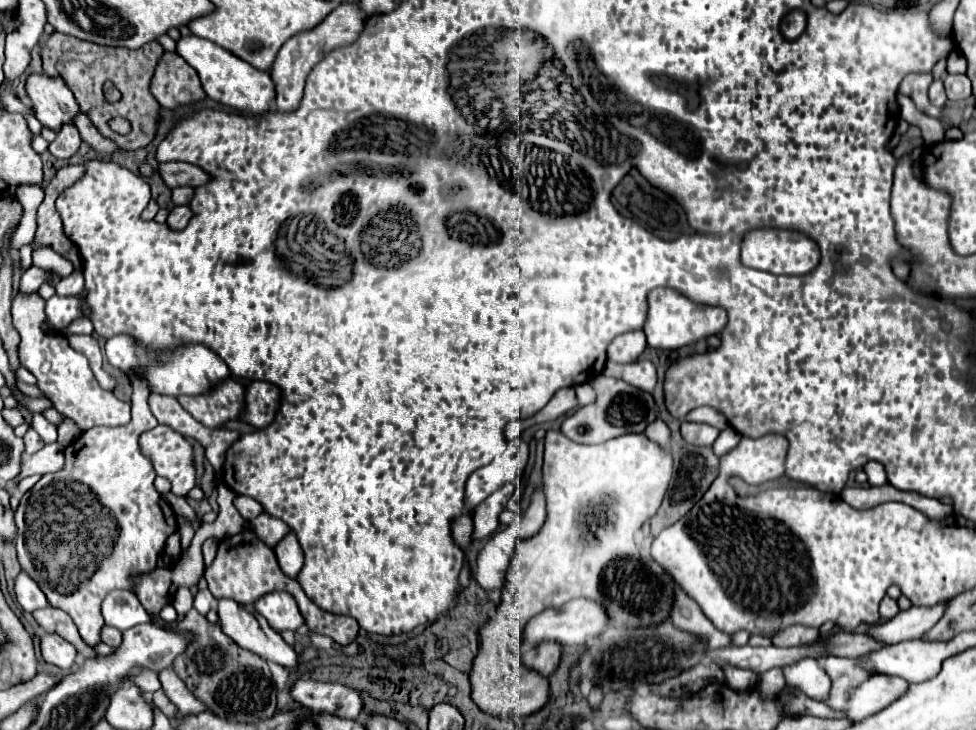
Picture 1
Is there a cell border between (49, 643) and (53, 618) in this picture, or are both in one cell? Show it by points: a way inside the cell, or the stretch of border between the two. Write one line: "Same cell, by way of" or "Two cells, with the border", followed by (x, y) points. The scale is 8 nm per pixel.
Two cells, with the border (40, 631), (61, 636), (76, 647), (78, 654)

